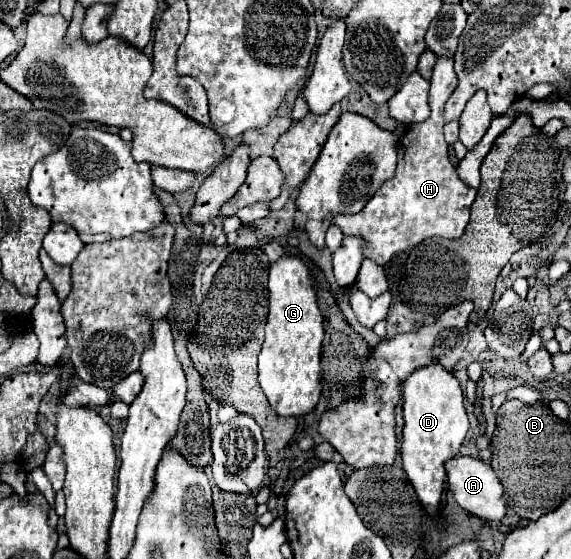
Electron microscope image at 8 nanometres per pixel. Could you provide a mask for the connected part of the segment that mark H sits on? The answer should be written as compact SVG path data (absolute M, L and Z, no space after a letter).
M437 58L429 90L431 116L425 122L413 124L401 138L395 176L375 192L361 212L335 214L333 218L333 224L337 224L345 236L365 238L365 256L377 264L387 264L395 254L431 236L459 238L469 222L469 210L477 190L459 180L455 166L449 162L447 142L443 138L443 104L455 88L457 74L453 70L453 58Z

